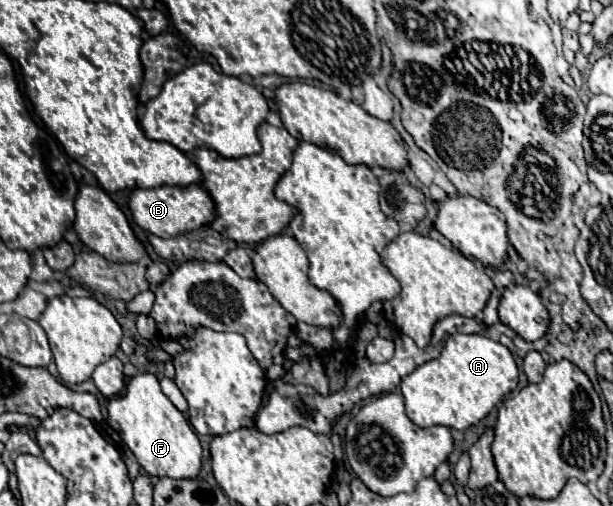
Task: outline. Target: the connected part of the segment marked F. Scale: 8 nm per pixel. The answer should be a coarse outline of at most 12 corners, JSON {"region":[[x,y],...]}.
{"region":[[152,373],[108,403],[150,477],[194,479],[202,445]]}

